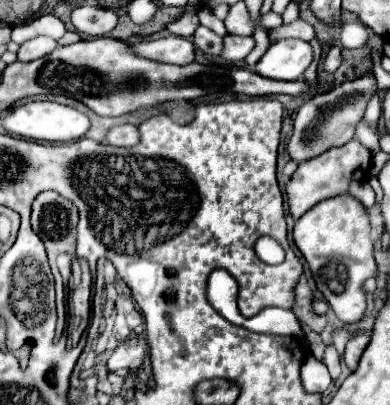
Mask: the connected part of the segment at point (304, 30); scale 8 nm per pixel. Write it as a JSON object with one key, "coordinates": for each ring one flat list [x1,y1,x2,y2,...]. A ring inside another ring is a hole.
{"coordinates":[[296,19,292,25,286,25,286,27,278,27,274,31,270,31,270,37,274,39,286,39,286,37,296,37,296,39,302,39,302,41,310,41,314,37,314,27,302,19]]}

